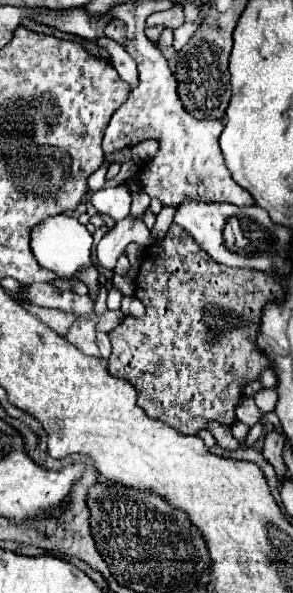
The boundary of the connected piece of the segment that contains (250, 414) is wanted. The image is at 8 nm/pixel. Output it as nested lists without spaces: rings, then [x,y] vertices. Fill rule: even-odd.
[[[242,396],[242,400],[240,400],[240,406],[236,408],[236,416],[238,416],[240,422],[244,422],[244,424],[248,424],[248,426],[254,426],[256,422],[262,420],[262,412],[260,412],[258,406],[256,406],[252,400],[248,400],[246,396]]]

